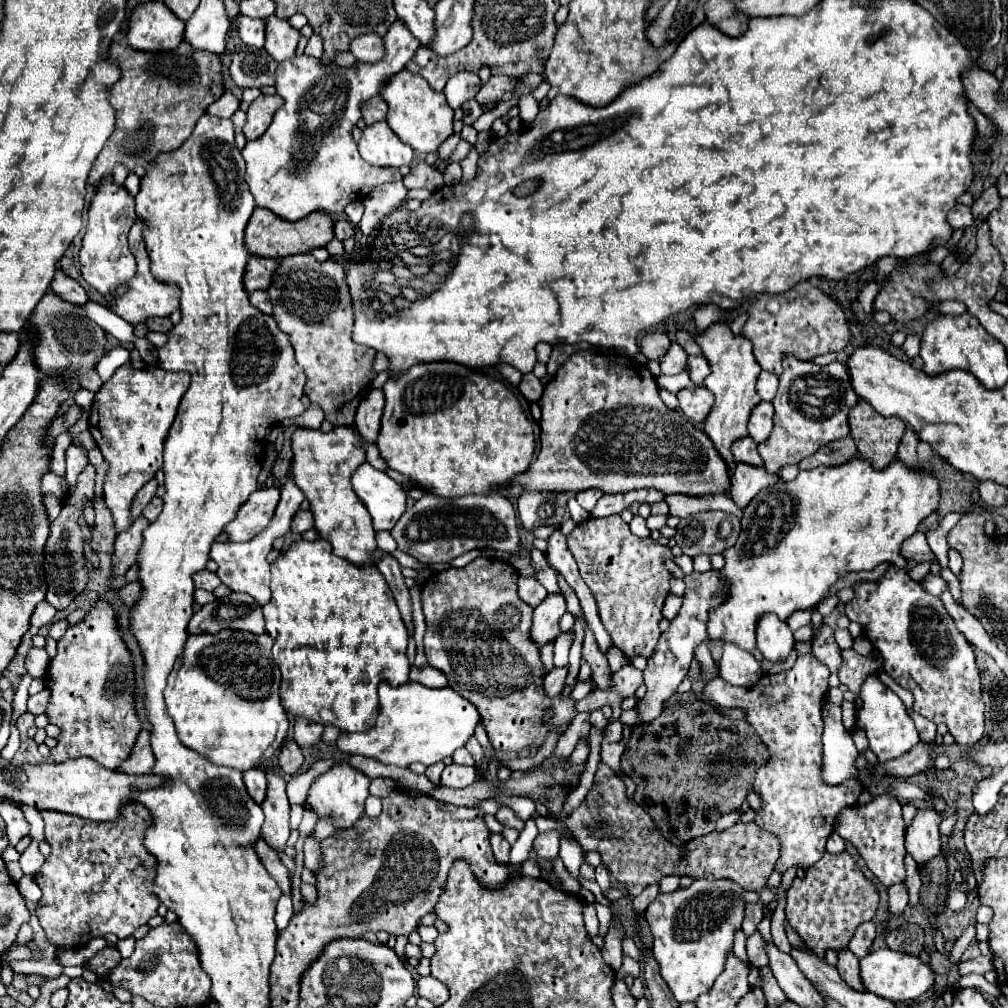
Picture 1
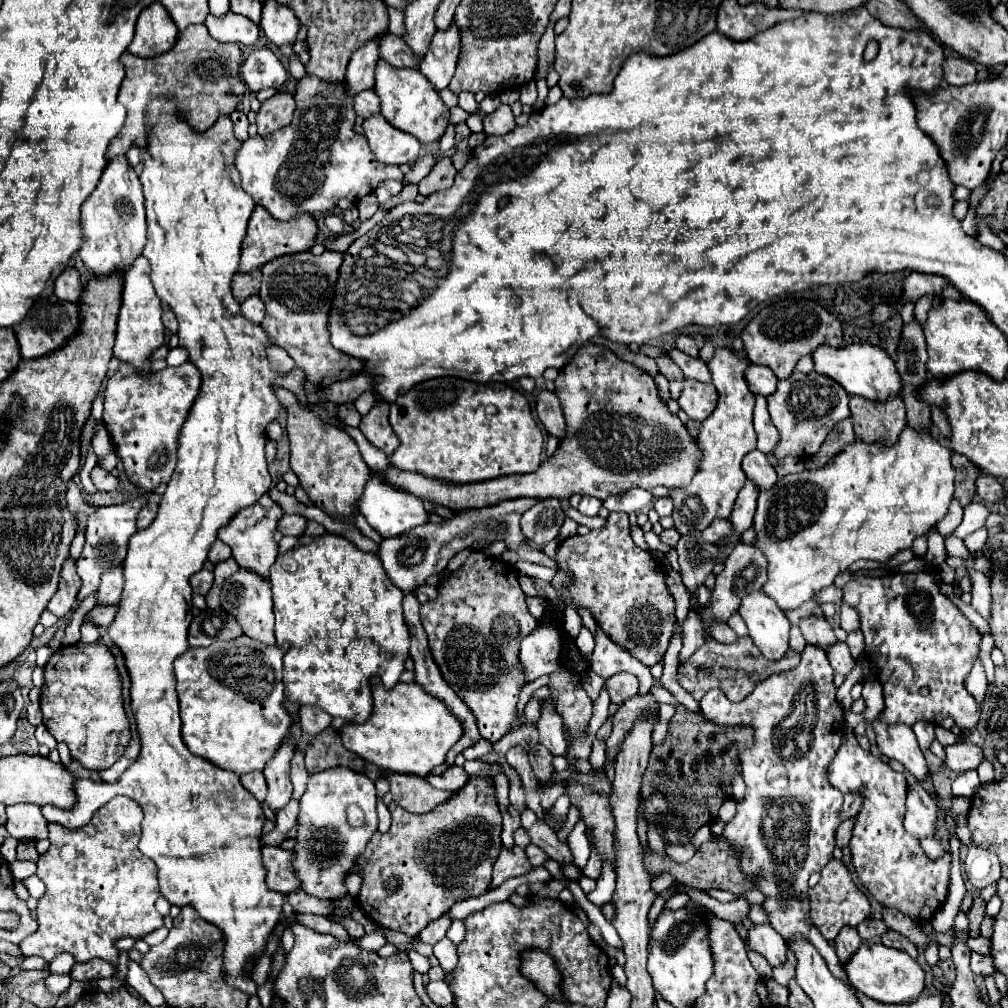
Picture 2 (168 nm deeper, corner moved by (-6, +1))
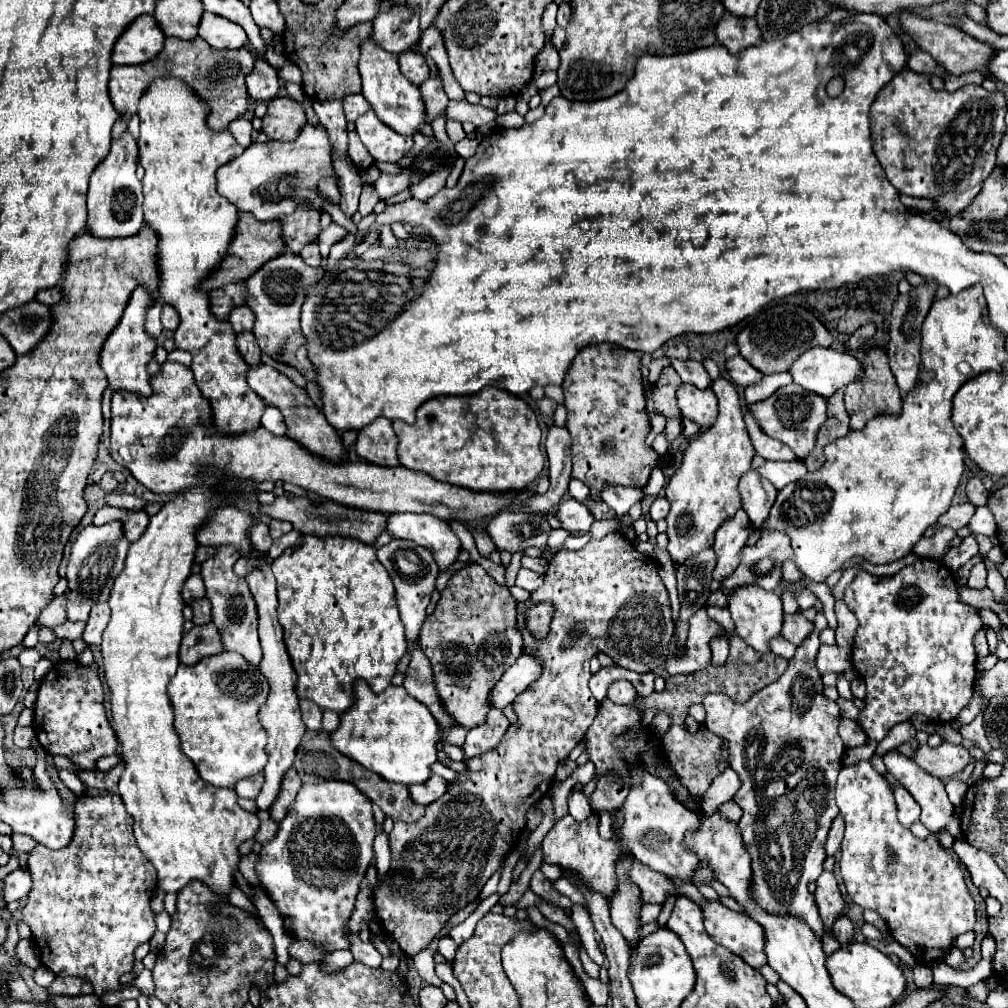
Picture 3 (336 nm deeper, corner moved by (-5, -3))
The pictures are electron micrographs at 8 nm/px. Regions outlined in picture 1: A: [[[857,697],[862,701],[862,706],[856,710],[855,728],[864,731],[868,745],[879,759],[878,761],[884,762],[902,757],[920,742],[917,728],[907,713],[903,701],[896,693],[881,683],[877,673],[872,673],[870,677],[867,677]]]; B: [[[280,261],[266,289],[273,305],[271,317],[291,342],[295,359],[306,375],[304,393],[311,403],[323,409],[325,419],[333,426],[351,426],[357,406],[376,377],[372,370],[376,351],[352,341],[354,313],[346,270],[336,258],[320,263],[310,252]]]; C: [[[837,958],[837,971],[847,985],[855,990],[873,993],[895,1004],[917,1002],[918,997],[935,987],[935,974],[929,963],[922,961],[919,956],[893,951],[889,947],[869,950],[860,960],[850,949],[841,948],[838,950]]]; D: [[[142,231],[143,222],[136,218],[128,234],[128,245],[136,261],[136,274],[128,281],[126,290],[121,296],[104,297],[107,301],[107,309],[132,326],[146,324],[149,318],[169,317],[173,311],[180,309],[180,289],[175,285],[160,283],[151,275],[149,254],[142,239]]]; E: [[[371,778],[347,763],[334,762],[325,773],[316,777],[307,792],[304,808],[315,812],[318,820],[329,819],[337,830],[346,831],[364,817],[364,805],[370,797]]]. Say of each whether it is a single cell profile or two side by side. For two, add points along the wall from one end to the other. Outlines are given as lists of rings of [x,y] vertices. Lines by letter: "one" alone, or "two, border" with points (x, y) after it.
A: one
B: one
C: two, border (859, 960), (858, 974), (865, 990)
D: one
E: one

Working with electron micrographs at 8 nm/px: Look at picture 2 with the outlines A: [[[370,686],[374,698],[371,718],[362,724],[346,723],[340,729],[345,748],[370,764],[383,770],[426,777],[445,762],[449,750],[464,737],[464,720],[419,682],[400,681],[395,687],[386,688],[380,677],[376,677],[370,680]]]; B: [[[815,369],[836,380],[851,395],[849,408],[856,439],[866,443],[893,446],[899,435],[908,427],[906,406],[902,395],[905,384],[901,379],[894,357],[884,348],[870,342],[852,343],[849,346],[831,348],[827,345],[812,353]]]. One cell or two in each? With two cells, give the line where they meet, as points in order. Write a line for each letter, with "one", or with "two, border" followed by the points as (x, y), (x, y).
A: one
B: two, border (901, 396), (890, 396), (881, 402), (872, 401), (860, 395), (853, 395), (851, 397)

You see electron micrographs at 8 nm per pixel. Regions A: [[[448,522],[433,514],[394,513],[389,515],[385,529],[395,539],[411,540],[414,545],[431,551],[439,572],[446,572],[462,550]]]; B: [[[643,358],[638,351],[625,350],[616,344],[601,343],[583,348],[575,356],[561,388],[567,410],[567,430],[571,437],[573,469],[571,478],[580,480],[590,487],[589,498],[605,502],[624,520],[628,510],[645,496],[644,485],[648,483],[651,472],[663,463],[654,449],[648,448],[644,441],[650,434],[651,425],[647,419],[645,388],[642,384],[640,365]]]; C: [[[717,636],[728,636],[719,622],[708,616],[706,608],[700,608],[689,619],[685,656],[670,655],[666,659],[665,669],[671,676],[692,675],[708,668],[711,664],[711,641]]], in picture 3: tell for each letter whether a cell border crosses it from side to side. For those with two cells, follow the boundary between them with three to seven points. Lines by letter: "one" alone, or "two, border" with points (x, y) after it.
A: one
B: two, border (640, 489), (628, 485), (606, 484), (597, 494), (601, 500)
C: one

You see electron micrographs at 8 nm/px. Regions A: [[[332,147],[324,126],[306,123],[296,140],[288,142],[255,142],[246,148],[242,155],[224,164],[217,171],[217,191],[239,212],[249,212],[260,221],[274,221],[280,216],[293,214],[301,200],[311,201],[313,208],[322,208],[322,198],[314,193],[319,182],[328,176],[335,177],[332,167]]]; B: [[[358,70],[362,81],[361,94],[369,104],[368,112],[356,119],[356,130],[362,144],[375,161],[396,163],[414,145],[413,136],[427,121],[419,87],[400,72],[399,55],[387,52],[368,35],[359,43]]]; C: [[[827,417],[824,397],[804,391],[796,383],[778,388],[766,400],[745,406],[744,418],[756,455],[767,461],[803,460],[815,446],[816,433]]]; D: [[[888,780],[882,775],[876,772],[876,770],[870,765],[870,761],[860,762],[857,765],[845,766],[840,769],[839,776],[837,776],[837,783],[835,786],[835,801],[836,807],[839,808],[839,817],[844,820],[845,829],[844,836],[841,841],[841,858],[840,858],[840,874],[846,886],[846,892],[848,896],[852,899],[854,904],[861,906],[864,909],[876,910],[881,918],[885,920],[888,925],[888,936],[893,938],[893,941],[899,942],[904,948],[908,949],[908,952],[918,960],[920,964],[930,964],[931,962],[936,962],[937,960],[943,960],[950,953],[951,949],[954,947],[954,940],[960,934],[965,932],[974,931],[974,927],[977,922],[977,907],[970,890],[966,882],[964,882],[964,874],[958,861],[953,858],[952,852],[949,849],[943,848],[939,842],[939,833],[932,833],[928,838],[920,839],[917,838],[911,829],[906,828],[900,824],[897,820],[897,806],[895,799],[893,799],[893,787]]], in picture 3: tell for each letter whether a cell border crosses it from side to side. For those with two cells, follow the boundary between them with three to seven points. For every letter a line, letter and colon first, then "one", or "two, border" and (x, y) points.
A: one
B: two, border (371, 109), (382, 122), (393, 130), (403, 135), (412, 136)
C: two, border (745, 410), (752, 416), (756, 426), (765, 435), (785, 443), (798, 458)
D: one

